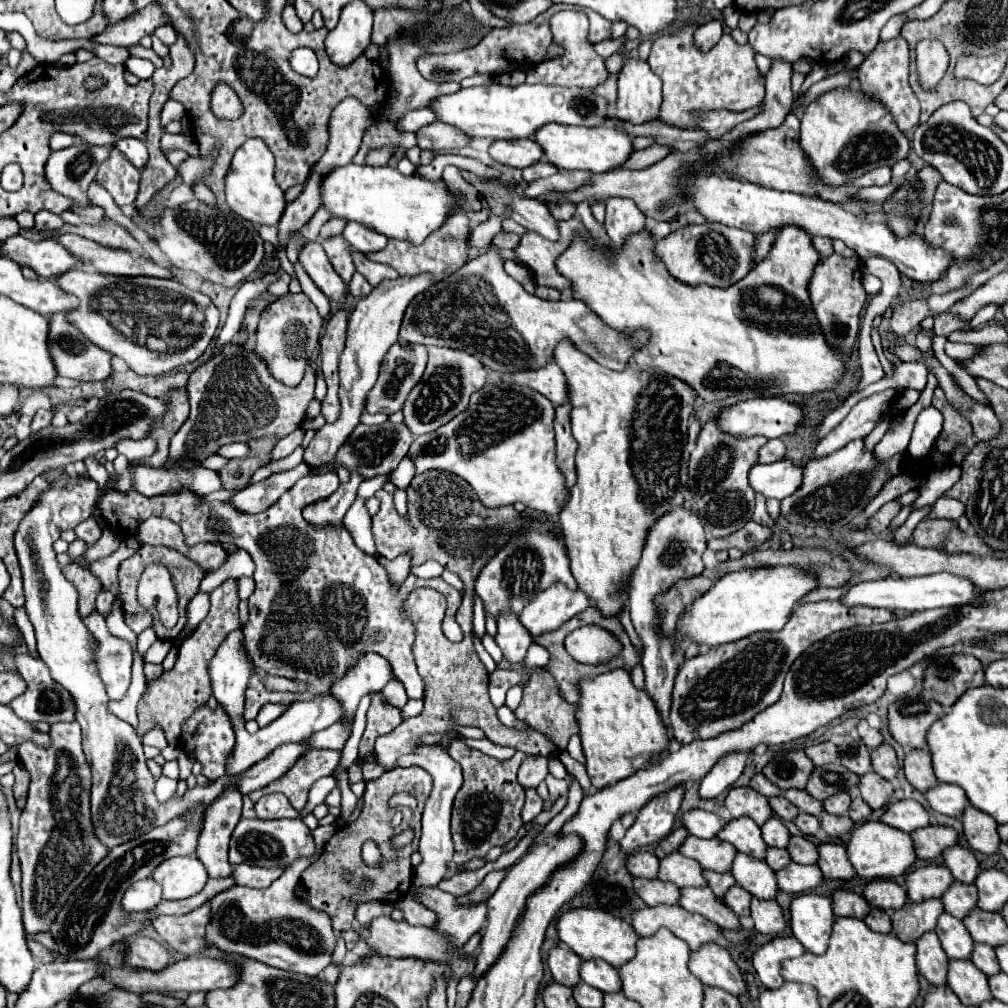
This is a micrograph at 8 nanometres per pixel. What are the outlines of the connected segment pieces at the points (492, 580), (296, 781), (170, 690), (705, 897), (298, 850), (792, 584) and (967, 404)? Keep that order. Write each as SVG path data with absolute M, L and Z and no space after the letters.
M525 510L523 514L527 518L533 518L535 522L523 528L515 540L511 540L503 550L499 550L499 554L481 570L475 584L475 592L483 600L485 614L493 616L495 620L499 618L499 614L507 612L521 614L535 594L547 590L557 582L565 584L569 590L579 590L577 580L571 574L569 558L563 550L563 544L551 532L553 520L547 514L535 510Z
M332 749L309 750L289 768L289 772L285 776L281 776L279 780L271 782L269 786L265 786L261 790L251 792L249 798L253 802L257 802L261 796L281 792L289 798L289 802L295 810L303 810L313 782L323 776L331 776L335 772L339 760L338 751Z
M229 578L219 588L215 588L211 592L211 596L209 596L211 610L209 610L207 618L181 642L173 670L163 672L161 678L157 682L153 682L149 692L141 698L139 708L137 708L137 712L139 712L139 726L137 726L139 736L145 734L153 722L157 722L165 730L169 744L177 744L181 738L179 736L181 724L187 722L187 718L191 718L195 714L195 710L205 706L207 700L213 696L211 678L209 678L209 662L215 656L221 642L227 638L227 634L241 626L239 624L239 610L237 610L237 604L239 604L237 588L239 588L237 580Z
M707 886L681 890L679 906L683 906L687 912L693 912L693 914L707 918L709 922L719 924L725 930L741 930L739 916L733 914L733 910L729 906L725 906L725 902L719 900L713 894L713 890Z
M239 820L237 828L231 836L229 862L231 864L255 864L261 868L277 868L291 866L299 858L309 858L315 854L315 842L311 830L299 820Z
M803 566L729 572L719 578L713 588L695 598L695 602L679 616L677 632L699 646L719 646L737 642L755 632L781 630L799 598L813 588L817 588L817 582Z
M927 358L923 364L935 374L939 388L945 392L945 398L953 406L953 410L957 410L963 418L971 422L975 442L993 438L993 434L999 432L999 420L995 418L995 412L989 406L979 404L969 394L965 394L963 388L957 384L955 376L949 374L937 358Z

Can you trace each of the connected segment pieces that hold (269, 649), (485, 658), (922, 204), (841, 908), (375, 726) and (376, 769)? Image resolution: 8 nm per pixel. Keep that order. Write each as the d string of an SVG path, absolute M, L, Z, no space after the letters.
M329 472L323 476L301 478L299 484L295 484L273 506L269 506L265 512L259 512L259 514L239 512L231 502L205 502L203 496L197 496L195 492L191 492L187 488L181 488L181 490L169 492L169 494L161 494L161 496L151 496L151 498L137 494L135 490L129 490L129 492L111 490L111 492L103 494L103 498L99 500L101 516L105 518L107 526L113 528L115 532L123 532L125 536L135 536L135 532L143 520L147 520L151 516L159 516L159 518L167 518L167 520L181 526L187 546L195 546L201 542L231 542L237 548L243 548L251 554L251 558L255 562L253 578L255 578L257 588L255 588L253 596L249 598L249 622L243 626L243 634L245 634L247 654L251 654L251 660L255 662L255 672L253 672L249 688L247 688L245 720L253 720L257 716L259 708L267 702L289 704L289 702L301 698L299 694L291 694L291 692L267 692L263 688L263 674L265 672L285 676L285 678L295 678L295 680L333 682L335 684L335 680L343 678L345 672L351 666L355 666L369 652L375 652L375 654L381 654L387 658L393 656L395 660L401 658L399 662L393 662L395 676L399 680L407 680L405 686L407 686L407 690L411 690L413 680L421 680L421 676L417 674L417 666L415 666L415 660L411 654L411 644L415 638L413 626L401 618L399 608L401 608L401 602L405 600L405 596L409 594L409 590L413 590L413 588L429 586L429 588L437 588L443 594L448 606L448 612L445 612L445 618L443 618L443 632L451 642L463 640L461 626L457 624L455 618L451 618L457 614L457 610L461 606L461 592L459 590L455 590L443 578L423 580L413 574L409 574L401 586L393 586L391 578L387 576L387 570L377 562L375 556L361 552L355 546L351 534L343 526L317 526L315 528L301 516L301 510L307 504L313 504L321 498L331 496L337 488L339 488L339 478L335 472Z
M475 638L473 642L475 642L475 650L477 650L477 654L479 654L479 658L481 658L481 662L485 664L485 668L487 668L487 672L491 674L491 672L495 670L495 662L493 662L493 658L491 658L491 656L489 656L489 654L485 652L485 648L483 648L483 644L481 644L481 642L477 640L477 638Z
M923 166L913 178L905 178L891 198L883 202L885 224L897 238L909 238L917 230L939 182L943 182L939 170L935 166Z
M839 890L833 894L833 906L835 906L835 914L837 916L853 916L859 920L865 920L865 916L869 914L871 906L869 902L855 894L855 892L847 892L847 890Z
M381 692L371 694L371 706L367 710L366 728L359 744L359 758L367 758L373 752L375 738L395 730L403 722L401 708L391 706Z
M365 762L362 765L362 774L365 781L376 779L385 773L385 769L381 768L377 762Z

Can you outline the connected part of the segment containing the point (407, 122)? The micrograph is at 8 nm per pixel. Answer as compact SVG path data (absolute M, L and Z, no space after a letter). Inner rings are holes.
M429 108L411 110L411 112L407 112L407 114L401 118L401 122L399 122L399 130L413 132L413 130L417 130L417 128L421 128L421 126L433 122L433 120L437 120L437 118L435 118L435 114L433 114Z

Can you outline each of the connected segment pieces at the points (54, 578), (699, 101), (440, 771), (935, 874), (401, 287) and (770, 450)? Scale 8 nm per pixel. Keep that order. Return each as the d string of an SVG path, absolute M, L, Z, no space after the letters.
M67 474L63 480L51 484L51 490L39 498L39 502L27 512L27 518L19 524L19 530L15 532L15 550L23 572L25 608L35 628L39 656L49 666L55 682L59 682L75 698L77 722L83 730L83 752L93 774L91 820L95 836L103 842L103 846L115 848L129 842L133 838L133 830L141 836L153 826L163 826L187 810L211 806L227 790L229 778L223 776L205 786L197 784L195 788L187 788L183 796L173 796L161 804L155 796L155 778L145 764L141 738L131 724L119 720L107 710L109 698L93 664L95 644L77 614L77 590L61 574L53 552L53 542L61 536L61 532L75 528L93 514L97 498L99 484L91 478L75 478L75 474Z
M687 24L673 34L663 34L663 42L653 42L647 60L663 80L663 104L659 118L677 128L695 128L695 122L703 112L743 112L757 106L765 94L765 82L759 78L759 70L753 60L755 50L751 50L749 44L739 46L729 34L723 34L717 46L703 52L695 46L693 34L697 28L697 24Z
M439 746L437 748L421 748L421 750L417 750L417 754L403 756L403 758L399 758L399 766L401 768L421 766L433 776L433 792L423 810L423 834L421 834L421 842L419 842L419 854L423 856L423 862L413 870L413 886L433 888L443 880L443 876L447 872L447 864L453 860L453 852L455 852L453 840L451 840L451 830L449 830L449 818L451 818L453 798L459 790L459 784L463 782L461 766Z
M923 866L907 874L907 896L909 902L917 904L929 898L941 898L955 882L945 866Z
M419 274L415 278L403 276L397 280L383 280L373 292L365 298L361 298L355 306L355 310L349 316L349 330L347 330L347 346L345 352L341 354L341 364L339 364L339 378L341 378L341 388L339 388L339 398L341 398L341 416L333 424L325 424L323 428L317 430L315 438L309 442L305 448L303 462L309 462L311 466L321 466L323 462L331 462L335 458L335 450L345 442L345 438L351 434L351 430L359 424L365 396L375 384L375 378L379 374L379 366L383 362L383 356L387 350L397 342L399 338L399 328L403 320L403 310L407 310L409 302L429 286L433 286L437 280L431 274Z
M779 438L769 440L769 442L767 442L765 446L761 446L759 452L757 452L759 464L771 464L771 462L777 462L777 460L781 460L783 456L785 456L785 444L783 444Z

